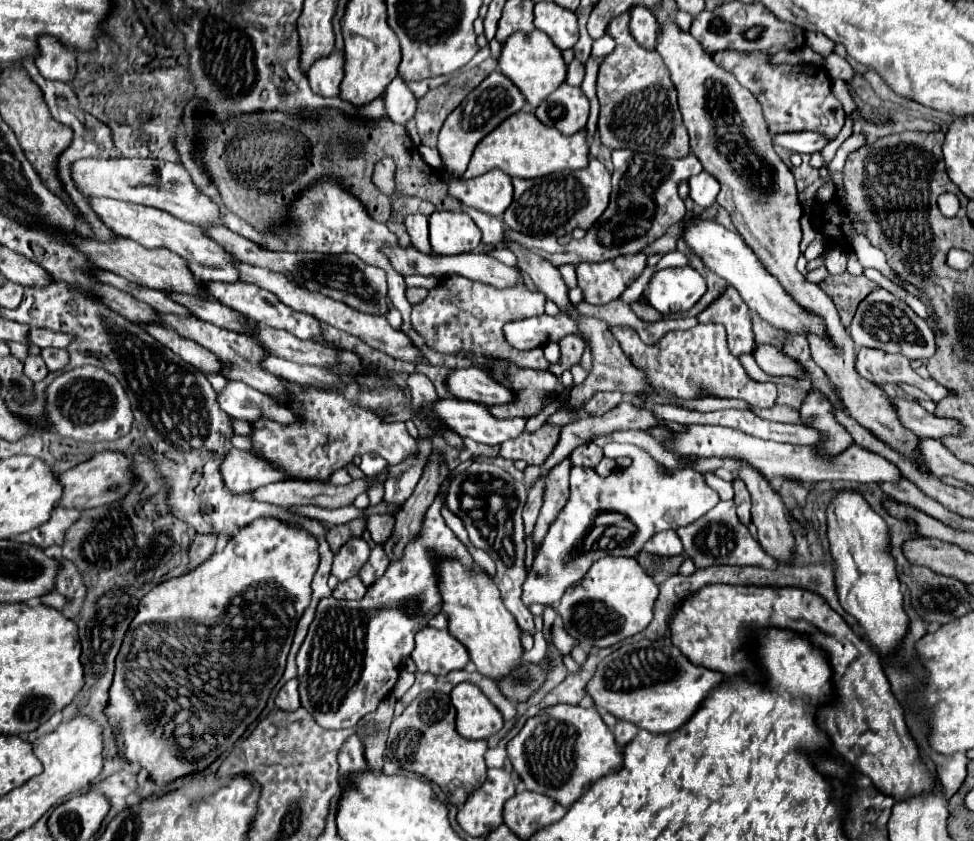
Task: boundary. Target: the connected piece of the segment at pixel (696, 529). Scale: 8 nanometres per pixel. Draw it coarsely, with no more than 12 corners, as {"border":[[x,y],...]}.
{"border":[[718,502],[676,530],[696,568],[776,570],[738,520]]}

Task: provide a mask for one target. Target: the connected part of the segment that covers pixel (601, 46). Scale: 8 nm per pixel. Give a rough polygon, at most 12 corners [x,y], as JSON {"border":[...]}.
{"border":[[610,36],[594,40],[590,56],[608,56],[614,50]]}

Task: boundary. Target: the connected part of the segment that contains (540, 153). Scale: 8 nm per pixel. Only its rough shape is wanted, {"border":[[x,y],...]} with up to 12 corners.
{"border":[[520,110],[482,138],[462,178],[540,178],[588,166],[564,136]]}

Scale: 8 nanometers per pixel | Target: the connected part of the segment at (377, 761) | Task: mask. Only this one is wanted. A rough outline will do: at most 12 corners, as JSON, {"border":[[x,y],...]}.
{"border":[[390,694],[376,712],[356,726],[370,770],[382,770],[396,698]]}

